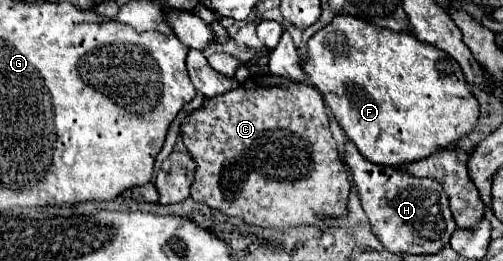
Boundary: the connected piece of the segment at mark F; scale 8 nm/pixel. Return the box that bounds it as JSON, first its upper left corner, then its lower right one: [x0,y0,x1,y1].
[303,16,479,166]

